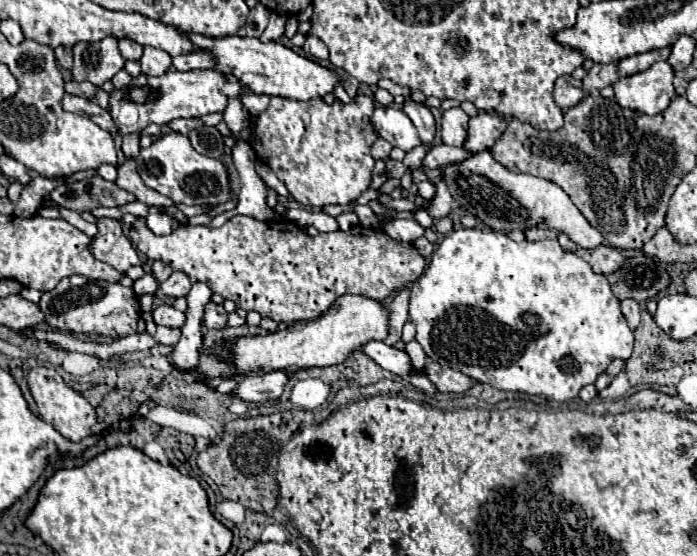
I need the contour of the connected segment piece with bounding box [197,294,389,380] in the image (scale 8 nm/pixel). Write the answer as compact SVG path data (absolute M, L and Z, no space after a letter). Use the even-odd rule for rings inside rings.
M345 294L335 300L335 304L321 314L321 318L295 322L285 330L277 330L265 336L243 336L227 342L229 352L233 354L235 366L221 360L225 346L215 346L209 352L201 354L197 372L211 376L213 380L229 378L235 374L265 374L271 370L287 368L311 368L311 366L331 366L343 362L353 350L361 348L371 340L385 340L389 334L389 308L383 302L371 300L367 296Z

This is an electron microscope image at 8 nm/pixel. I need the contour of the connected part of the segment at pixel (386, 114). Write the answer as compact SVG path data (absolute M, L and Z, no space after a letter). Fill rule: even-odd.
M377 106L371 120L375 132L403 152L409 152L421 144L417 128L397 106Z

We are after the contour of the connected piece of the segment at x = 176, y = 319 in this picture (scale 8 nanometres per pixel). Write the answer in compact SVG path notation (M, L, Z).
M161 304L159 308L155 308L153 318L155 318L155 324L171 326L171 328L181 328L185 324L185 312L179 312L167 304Z

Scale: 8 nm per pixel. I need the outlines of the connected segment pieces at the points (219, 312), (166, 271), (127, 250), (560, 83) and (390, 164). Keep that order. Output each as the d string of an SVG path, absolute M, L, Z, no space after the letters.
M209 302L203 314L203 326L205 328L225 328L227 326L227 312L223 310L223 306Z
M155 260L153 262L153 276L157 278L157 282L165 282L169 276L171 276L171 266L169 264L165 264L165 262L161 262L161 260Z
M99 218L97 234L93 236L93 242L89 248L97 260L111 264L119 272L127 272L131 266L141 264L141 258L139 258L135 246L123 234L121 220Z
M561 76L561 78L555 82L553 100L555 100L555 104L559 104L561 110L567 110L567 108L579 104L581 98L583 98L581 80L575 80L573 76Z
M389 159L386 162L386 172L388 174L388 179L391 178L401 178L406 172L407 168L399 160Z

